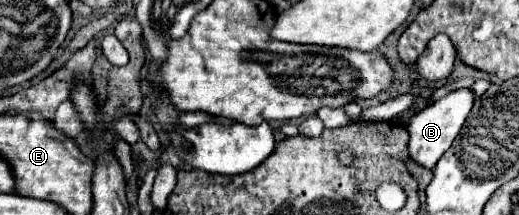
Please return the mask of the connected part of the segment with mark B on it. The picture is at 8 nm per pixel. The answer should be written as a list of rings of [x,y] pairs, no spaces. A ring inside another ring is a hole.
[[[455,90],[447,96],[443,96],[441,100],[437,100],[435,104],[427,106],[425,110],[421,110],[419,114],[415,114],[411,120],[401,120],[401,118],[395,118],[393,122],[395,124],[401,124],[407,132],[409,132],[409,156],[415,164],[423,166],[423,168],[433,168],[437,164],[437,160],[451,148],[453,140],[457,138],[471,106],[473,106],[473,92],[471,90]]]

